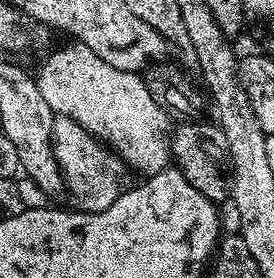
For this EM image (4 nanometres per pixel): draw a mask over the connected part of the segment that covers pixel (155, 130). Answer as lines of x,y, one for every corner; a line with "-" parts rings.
71,41
46,59
35,78
43,101
50,105
54,114
82,125
116,151
132,172
135,170
148,177
170,166
170,116
166,108
155,101
138,72
116,69
87,45

